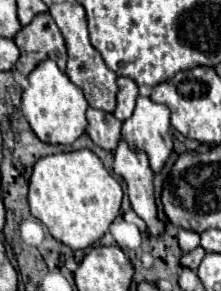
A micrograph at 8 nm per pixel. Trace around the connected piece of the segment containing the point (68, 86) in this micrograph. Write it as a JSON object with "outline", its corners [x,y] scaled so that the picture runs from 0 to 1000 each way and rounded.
{"outline":[[[244,206],[181,213],[127,261],[127,302],[100,316],[100,392],[127,412],[154,460],[217,495],[326,495],[389,447],[389,371],[398,351],[362,302],[308,275]]]}

